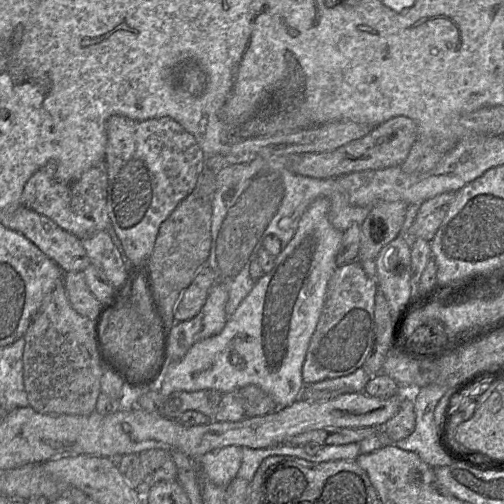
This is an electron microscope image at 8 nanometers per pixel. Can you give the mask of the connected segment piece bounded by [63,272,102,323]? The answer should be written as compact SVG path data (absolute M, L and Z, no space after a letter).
M64 272L63 284L67 298L74 310L95 323L102 304L89 289L83 272Z

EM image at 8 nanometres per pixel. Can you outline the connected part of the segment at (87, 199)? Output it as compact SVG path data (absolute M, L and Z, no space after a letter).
M49 162L29 178L21 195L21 205L50 218L79 239L98 231L107 232L111 221L107 211L108 177L104 162L93 166L79 180L70 184L57 181L54 177L55 169L55 164Z

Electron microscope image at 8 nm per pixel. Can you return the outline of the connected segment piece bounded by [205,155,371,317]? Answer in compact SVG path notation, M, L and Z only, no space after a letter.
M213 155L205 157L205 166L216 174L216 180L217 180L217 188L215 190L214 197L212 199L212 225L211 225L212 241L211 241L210 254L206 264L213 270L215 274L215 282L223 284L228 291L229 297L225 307L227 317L232 315L236 311L236 309L239 307L243 299L251 292L256 283L256 281L253 280L250 276L250 264L254 259L257 258L258 251L263 246L264 238L269 234L274 234L280 239L281 247L284 248L293 238L303 213L316 198L326 197L330 200L331 202L331 209L329 214L330 223L332 224L333 227L342 232L346 231L353 224L361 225L371 210L371 207L368 206L361 207L361 206L351 205L348 201L348 196L346 192L341 188L336 178L313 178L293 173L287 168L287 157L284 156L271 157L268 159L260 158L249 163L228 164L225 155Z

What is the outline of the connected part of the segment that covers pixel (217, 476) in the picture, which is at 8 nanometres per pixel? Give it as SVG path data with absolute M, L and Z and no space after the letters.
M227 446L203 455L197 460L200 471L214 484L227 487L237 477L242 463L242 447Z

